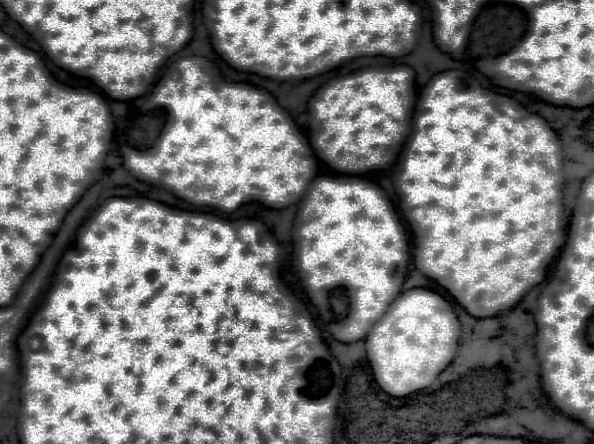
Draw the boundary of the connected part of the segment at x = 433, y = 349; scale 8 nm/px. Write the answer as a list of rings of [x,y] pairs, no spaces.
[[[424,288],[402,292],[366,336],[366,358],[376,384],[380,390],[394,398],[410,396],[428,388],[436,376],[452,362],[458,346],[458,336],[460,324],[444,296]]]

